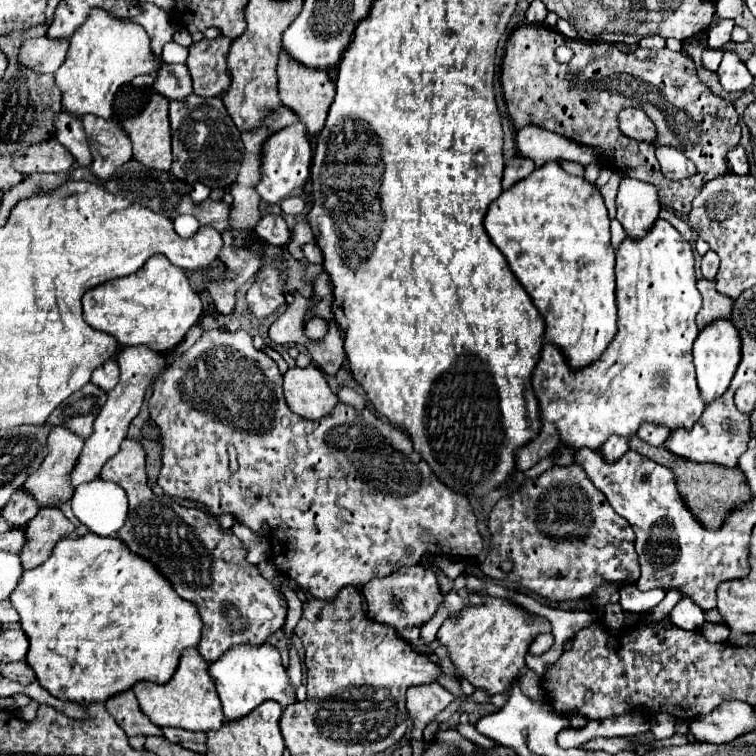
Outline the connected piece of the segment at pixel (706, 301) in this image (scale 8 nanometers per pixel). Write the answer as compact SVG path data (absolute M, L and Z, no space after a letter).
M700 278L698 280L698 290L702 294L702 308L696 316L696 324L700 328L704 328L706 324L710 324L710 320L718 320L718 318L730 318L732 314L732 306L734 300L720 294L716 290L716 282L714 280L706 280Z

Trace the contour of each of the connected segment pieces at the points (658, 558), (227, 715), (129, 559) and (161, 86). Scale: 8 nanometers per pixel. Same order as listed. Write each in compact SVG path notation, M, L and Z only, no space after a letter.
M590 448L576 450L574 454L576 454L576 464L586 470L588 478L604 492L610 506L622 518L628 520L628 524L632 526L632 530L636 534L634 544L636 544L636 554L638 554L638 562L640 562L640 570L642 570L642 576L636 582L636 586L640 590L652 590L652 588L678 590L682 594L682 598L694 600L694 604L698 604L704 612L708 612L708 610L716 608L716 586L720 582L732 580L732 578L742 578L742 576L746 576L746 572L750 572L746 548L750 542L752 528L738 528L738 542L724 542L724 538L720 538L720 532L710 532L710 530L702 528L702 524L690 514L690 510L680 500L676 484L674 484L674 474L670 470L662 468L660 464L656 464L652 460L646 460L644 456L638 456L636 452L626 452L614 464L606 464L602 460L602 456Z
M248 644L246 648L232 648L226 656L222 656L222 660L210 664L210 676L216 682L216 692L224 710L224 722L236 722L248 716L252 708L266 700L274 700L282 704L282 708L296 702L294 688L280 660L280 652L270 644L262 644L258 648L250 648Z
M92 532L84 534L82 538L62 538L54 546L54 550L52 550L52 554L46 562L42 562L38 568L24 572L22 584L16 588L14 596L10 596L10 602L16 608L16 612L20 614L22 630L24 630L28 642L30 642L30 648L28 648L28 654L26 654L26 664L34 670L40 686L44 690L48 690L54 698L76 702L76 704L82 704L82 706L88 706L88 704L94 704L94 702L106 702L108 698L130 690L130 686L134 686L136 682L142 682L142 680L166 684L178 668L180 652L186 646L196 646L200 642L202 620L200 620L194 604L174 596L170 584L166 584L166 580L162 580L162 576L158 576L158 572L154 572L154 566L146 564L146 560L138 560L132 552L126 552L126 548L122 548L122 544L118 544L116 538L102 538L102 536L96 536Z
M166 64L154 82L154 90L168 100L182 100L192 94L192 78L186 64Z

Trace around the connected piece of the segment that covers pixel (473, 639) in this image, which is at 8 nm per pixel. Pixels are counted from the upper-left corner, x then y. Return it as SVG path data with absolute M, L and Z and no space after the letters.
M484 594L482 600L482 606L464 608L458 620L448 618L440 626L436 640L446 646L460 680L468 680L474 688L486 690L488 694L504 694L510 682L520 676L524 668L524 656L534 636L552 632L552 624L542 616L530 614L512 600L492 598Z

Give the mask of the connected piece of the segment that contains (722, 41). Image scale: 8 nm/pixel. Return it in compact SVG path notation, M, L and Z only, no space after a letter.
M718 20L718 24L712 26L706 38L706 48L710 50L724 50L730 42L730 34L734 28L734 20Z

